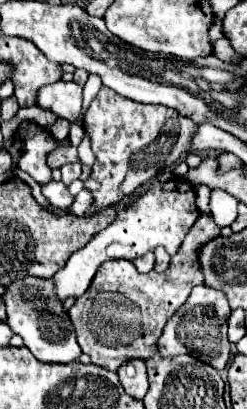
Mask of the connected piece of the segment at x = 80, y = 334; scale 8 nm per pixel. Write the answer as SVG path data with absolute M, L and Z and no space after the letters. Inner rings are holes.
M201 214L183 240L183 246L171 258L167 272L159 274L151 270L149 274L141 274L129 260L115 260L99 266L99 274L95 274L91 280L87 294L77 298L69 310L69 318L77 332L77 342L83 354L91 358L91 364L115 372L127 360L147 360L155 354L153 344L161 336L167 318L171 318L171 314L183 306L193 286L203 284L205 280L199 266L201 246L219 234L221 230L215 220Z

